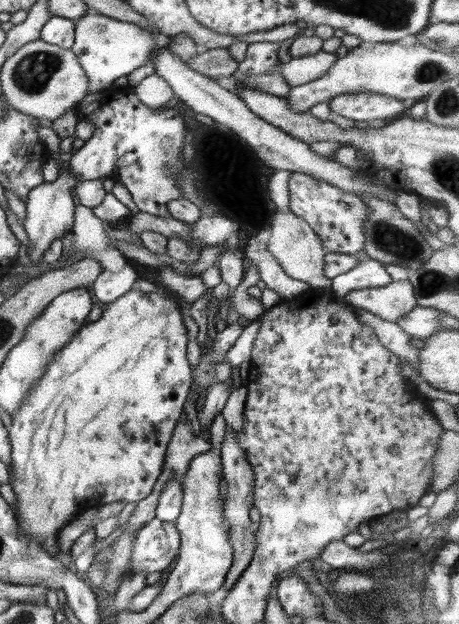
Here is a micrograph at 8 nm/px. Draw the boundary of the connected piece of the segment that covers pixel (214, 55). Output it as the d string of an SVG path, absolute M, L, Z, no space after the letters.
M226 48L201 49L194 59L185 64L190 69L223 83L227 83L238 70L238 62Z

